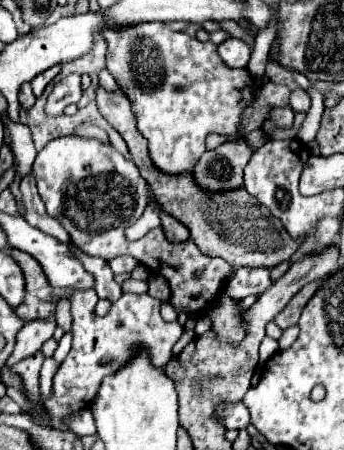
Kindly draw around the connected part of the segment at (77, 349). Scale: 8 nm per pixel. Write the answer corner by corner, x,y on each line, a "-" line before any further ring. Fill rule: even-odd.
81,289
73,291
71,297
71,315
73,315
73,347
67,355
67,359
61,363
53,377
53,397
45,401
47,411
51,413
51,425
57,429
67,429
65,417
75,411
75,405
89,405
95,397
95,391
99,389
99,383
105,375
115,373
117,367
125,363
125,359
131,359
133,347
145,345
151,351
151,359
155,365
165,365
171,359
171,349
179,341
183,327
175,323
163,321
159,313
159,299
153,299
151,295
129,295
123,293
119,301
111,305
111,311
105,317
95,315
95,305
99,297
95,289

